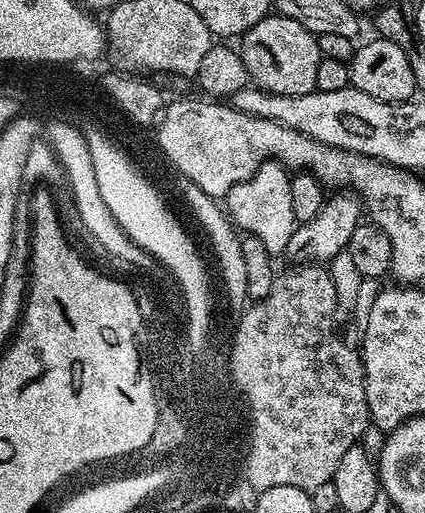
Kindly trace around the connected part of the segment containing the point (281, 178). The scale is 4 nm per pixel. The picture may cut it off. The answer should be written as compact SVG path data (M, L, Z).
M272 159L262 163L255 175L251 175L251 179L231 187L231 191L224 195L223 208L230 222L242 234L261 240L270 255L284 254L287 243L291 243L291 235L299 224L295 219L295 211L291 211L290 170L280 161Z

